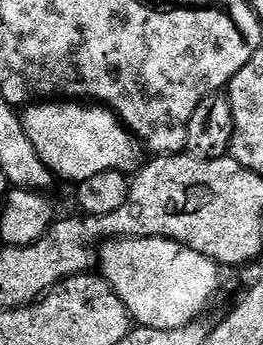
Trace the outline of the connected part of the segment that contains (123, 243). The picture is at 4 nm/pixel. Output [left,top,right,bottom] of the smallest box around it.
[100,239,223,329]

